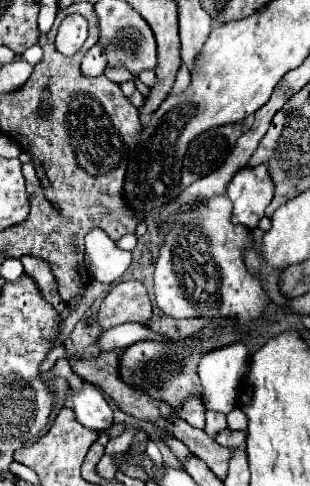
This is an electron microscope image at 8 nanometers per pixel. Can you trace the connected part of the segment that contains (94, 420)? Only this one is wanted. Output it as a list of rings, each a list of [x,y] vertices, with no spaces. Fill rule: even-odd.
[[[83,383],[83,389],[73,393],[73,409],[77,421],[89,429],[109,431],[113,427],[113,411],[101,391],[91,383]]]

